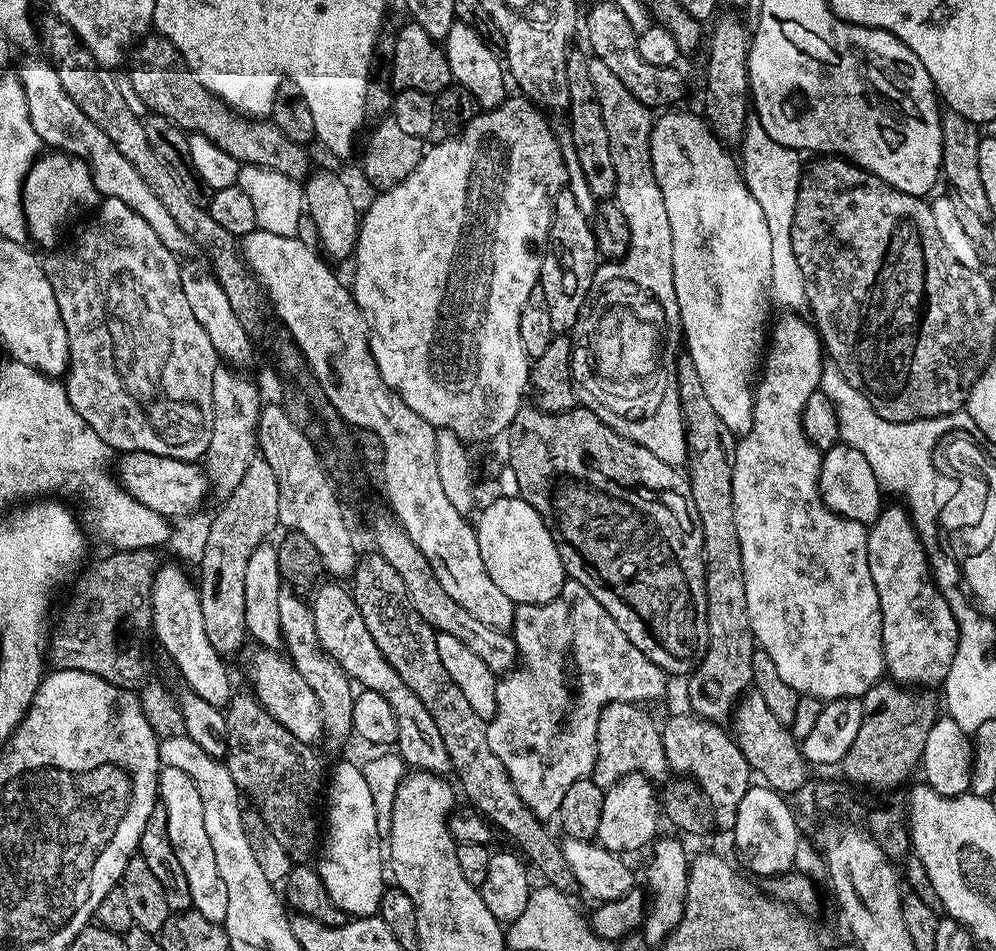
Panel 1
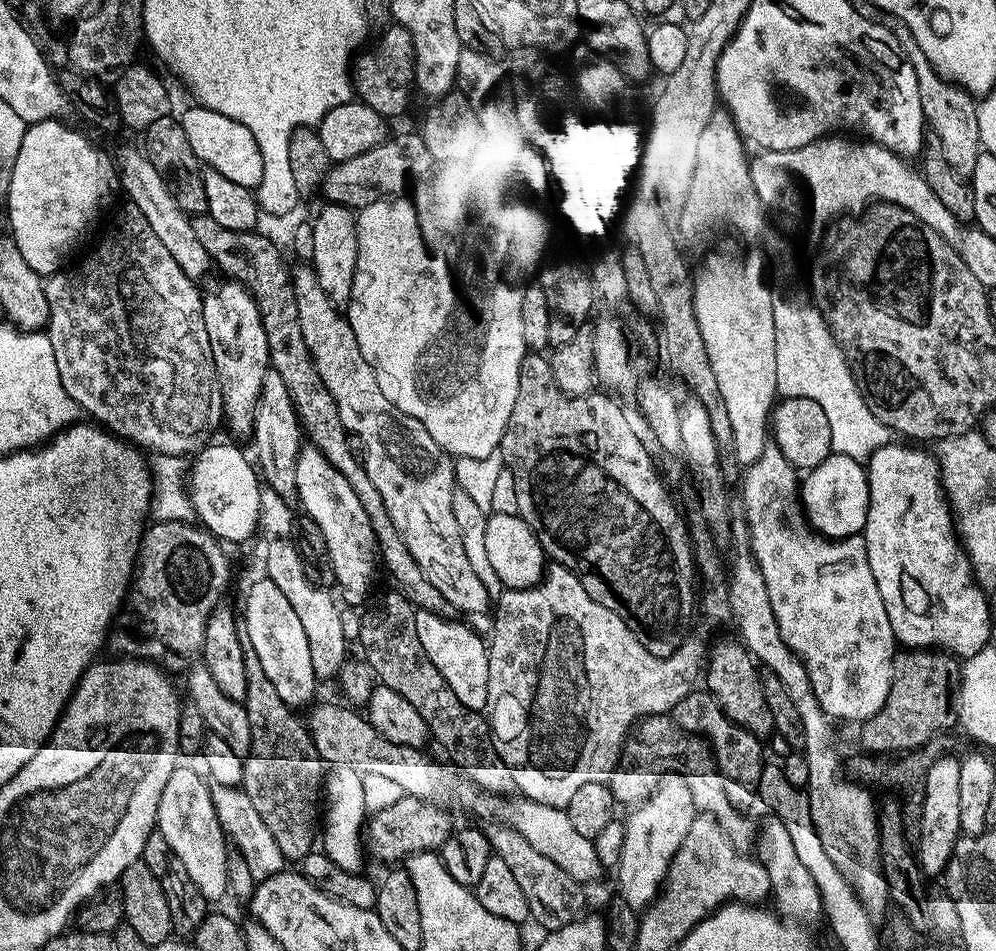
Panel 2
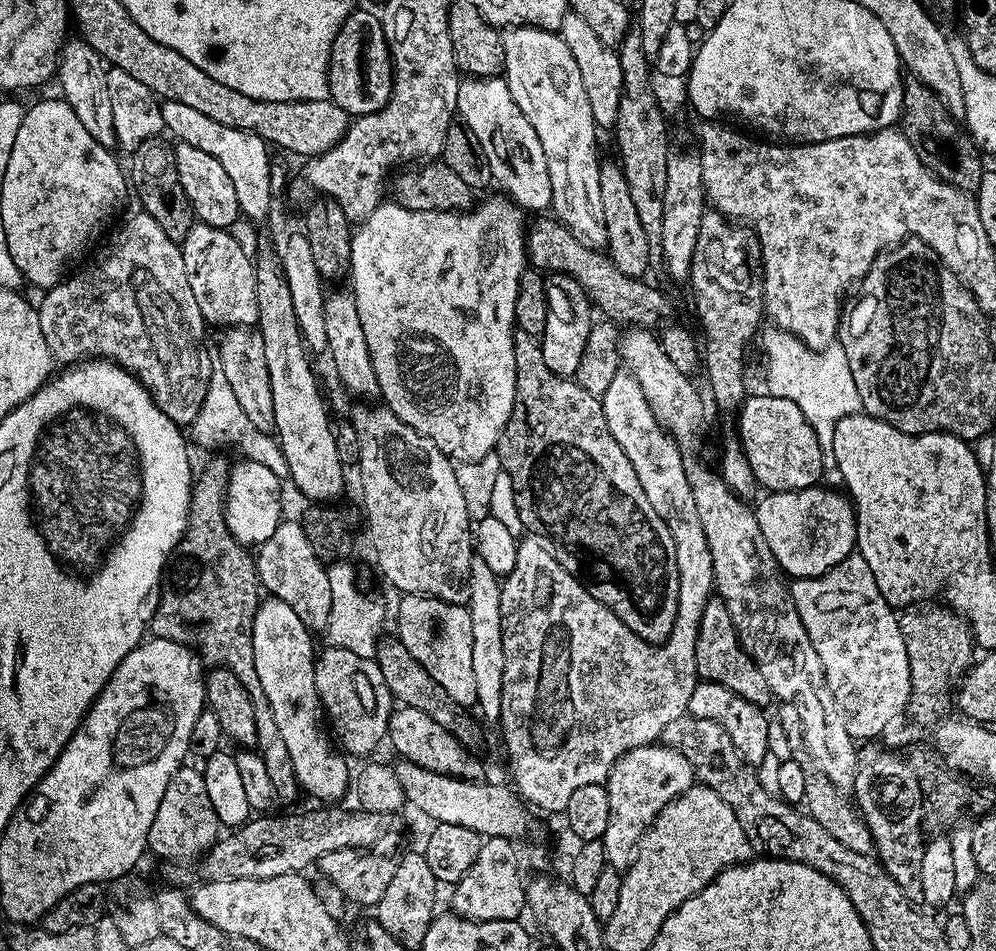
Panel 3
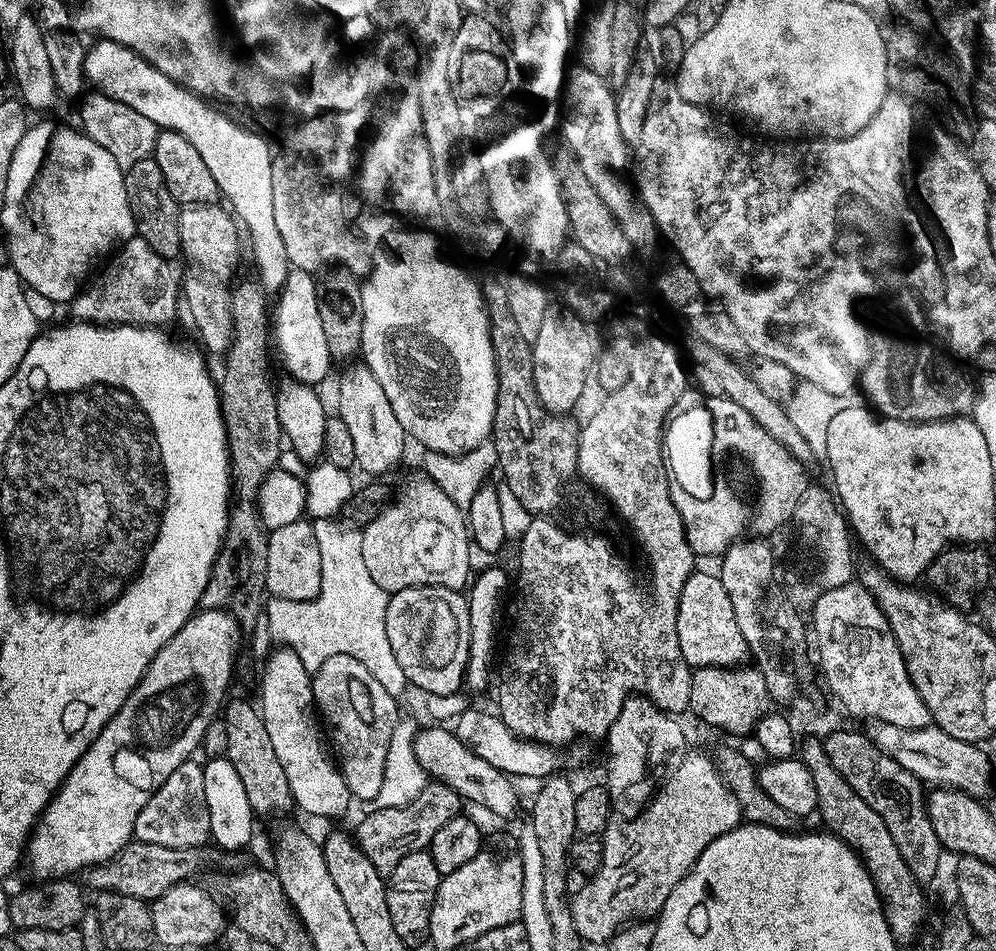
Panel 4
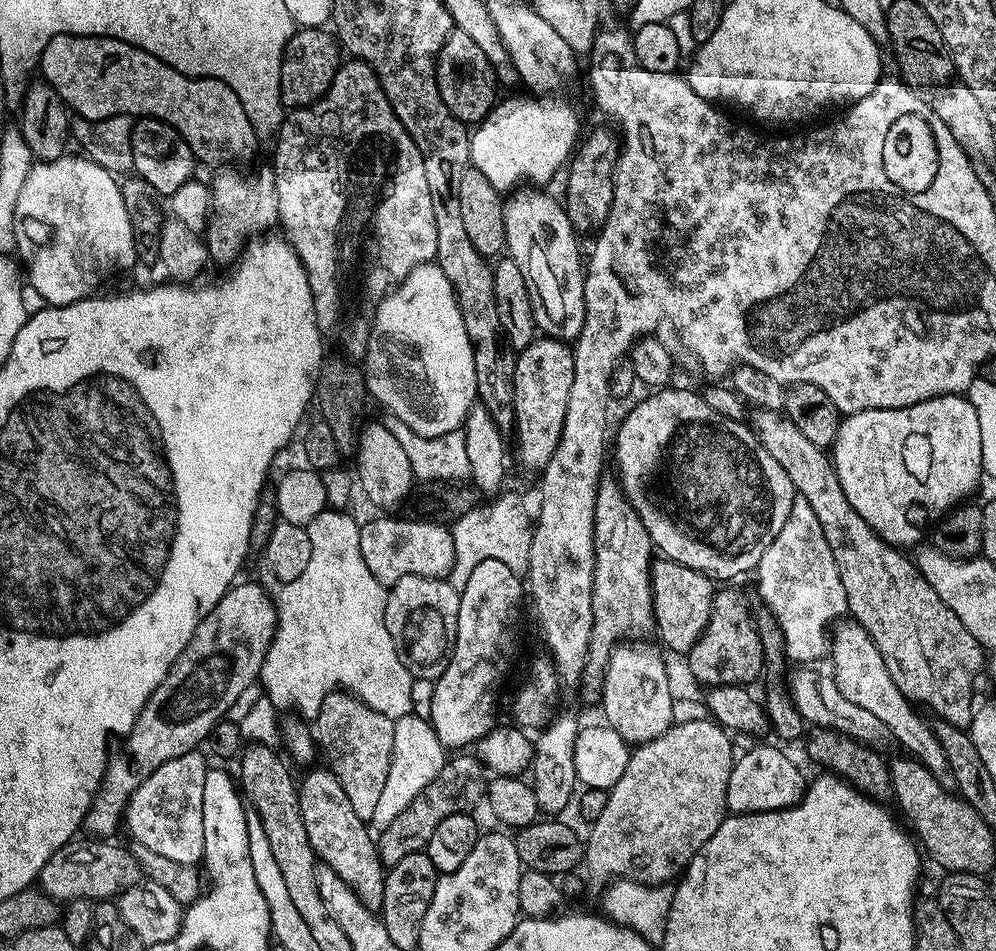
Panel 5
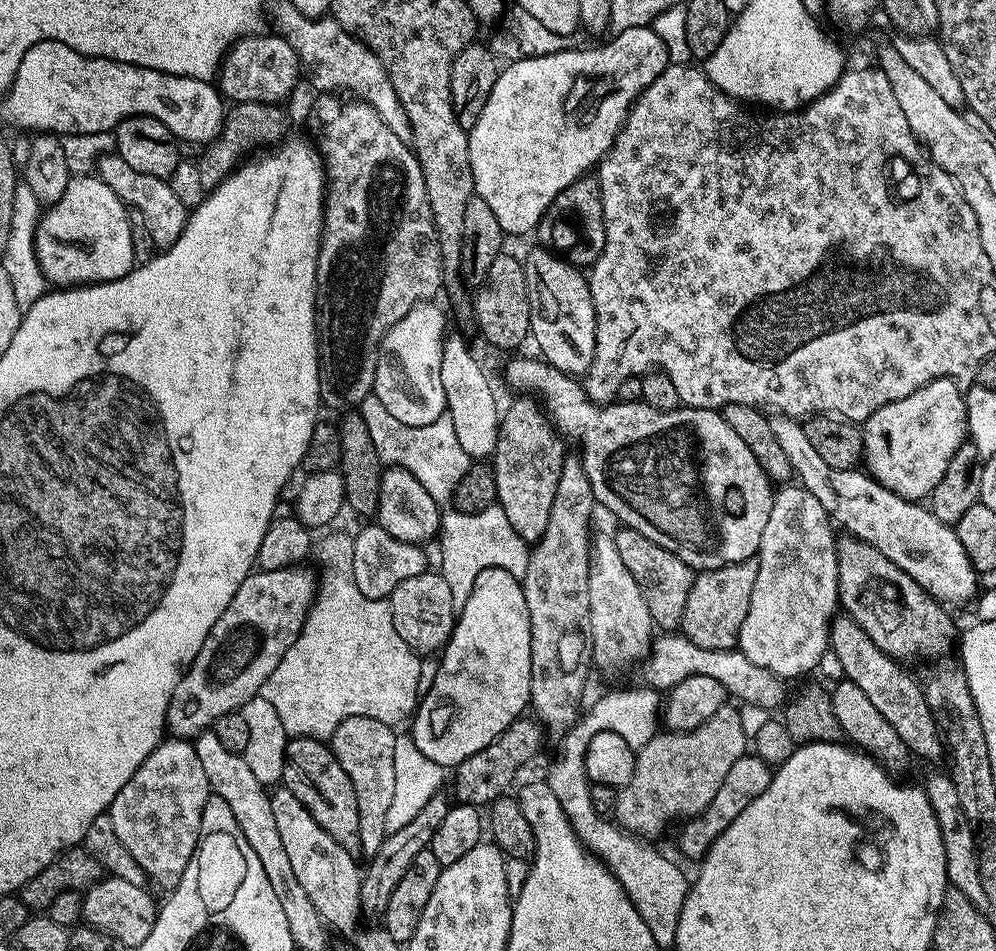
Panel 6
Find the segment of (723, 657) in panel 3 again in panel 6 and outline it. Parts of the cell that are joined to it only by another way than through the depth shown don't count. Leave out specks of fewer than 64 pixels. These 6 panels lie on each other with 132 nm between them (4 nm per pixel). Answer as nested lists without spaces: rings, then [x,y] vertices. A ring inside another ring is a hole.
[[[627,526],[617,527],[614,539],[618,546],[618,554],[626,570],[634,574],[634,582],[638,582],[638,590],[642,590],[642,598],[646,598],[646,610],[650,610],[653,625],[660,630],[679,629],[682,610],[686,608],[688,591],[692,589],[694,570],[682,558],[670,554],[658,542],[650,542],[646,534]]]

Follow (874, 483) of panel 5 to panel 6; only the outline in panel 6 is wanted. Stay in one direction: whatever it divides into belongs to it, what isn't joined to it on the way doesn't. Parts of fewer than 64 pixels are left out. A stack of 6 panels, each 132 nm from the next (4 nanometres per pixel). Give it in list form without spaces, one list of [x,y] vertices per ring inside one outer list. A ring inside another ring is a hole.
[[[952,379],[932,380],[908,397],[884,404],[870,419],[863,421],[862,431],[862,464],[868,475],[904,500],[923,501],[931,497],[950,458],[954,458],[968,436],[965,393]]]

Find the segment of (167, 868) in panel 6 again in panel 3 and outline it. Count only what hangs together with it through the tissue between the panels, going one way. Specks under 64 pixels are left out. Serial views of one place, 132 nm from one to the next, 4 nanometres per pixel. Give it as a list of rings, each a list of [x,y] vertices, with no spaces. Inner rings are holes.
[[[180,767],[174,778],[170,778],[170,786],[166,786],[166,794],[162,794],[158,814],[154,814],[154,822],[150,826],[147,851],[164,860],[195,861],[203,857],[222,832],[221,822],[214,814],[214,804],[210,802],[210,794],[206,794],[205,773],[199,767],[188,767]]]

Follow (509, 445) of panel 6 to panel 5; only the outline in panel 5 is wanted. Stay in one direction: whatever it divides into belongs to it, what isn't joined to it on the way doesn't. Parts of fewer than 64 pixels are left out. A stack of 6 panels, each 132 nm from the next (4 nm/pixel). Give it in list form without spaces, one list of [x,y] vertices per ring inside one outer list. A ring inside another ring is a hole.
[[[537,338],[530,346],[519,349],[512,379],[512,415],[516,436],[516,460],[528,472],[543,473],[550,462],[558,442],[562,438],[562,426],[566,422],[566,402],[570,402],[570,386],[574,386],[574,358],[572,348],[563,340]]]

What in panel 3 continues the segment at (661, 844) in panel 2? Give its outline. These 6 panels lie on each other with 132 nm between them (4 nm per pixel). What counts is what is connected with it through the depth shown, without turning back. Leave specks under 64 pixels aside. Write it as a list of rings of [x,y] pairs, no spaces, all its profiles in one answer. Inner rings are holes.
[[[649,742],[623,752],[614,762],[606,781],[610,798],[610,822],[606,822],[603,838],[607,867],[617,870],[629,868],[645,830],[671,800],[677,800],[693,784],[690,762],[666,744]]]

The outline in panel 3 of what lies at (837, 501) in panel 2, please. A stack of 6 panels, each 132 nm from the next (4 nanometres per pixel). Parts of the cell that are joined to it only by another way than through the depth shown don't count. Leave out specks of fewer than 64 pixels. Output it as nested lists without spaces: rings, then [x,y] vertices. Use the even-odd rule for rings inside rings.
[[[824,487],[803,488],[797,492],[768,492],[754,504],[758,530],[762,530],[762,538],[766,538],[766,546],[770,546],[770,554],[785,577],[815,580],[818,576],[826,575],[831,568],[837,568],[857,551],[856,510],[852,507],[851,499],[843,491],[831,492]]]

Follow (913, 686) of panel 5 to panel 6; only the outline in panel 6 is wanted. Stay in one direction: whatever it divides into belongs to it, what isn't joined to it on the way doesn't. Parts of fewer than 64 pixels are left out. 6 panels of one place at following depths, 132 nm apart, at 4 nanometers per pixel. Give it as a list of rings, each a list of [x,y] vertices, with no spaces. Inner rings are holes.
[[[841,535],[836,541],[838,562],[838,604],[852,617],[887,656],[897,662],[915,656],[944,658],[958,640],[956,624],[948,617],[949,609],[932,599],[910,574],[903,572],[886,554],[862,542],[856,536]]]

